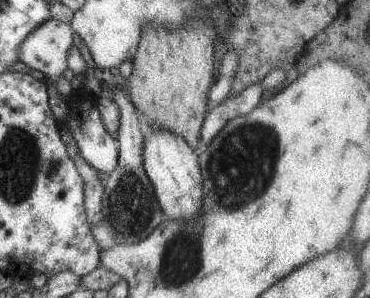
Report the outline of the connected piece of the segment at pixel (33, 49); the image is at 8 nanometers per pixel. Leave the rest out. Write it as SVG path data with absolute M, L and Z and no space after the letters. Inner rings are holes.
M45 20L37 28L33 28L25 40L17 46L17 61L25 64L36 74L41 74L46 83L54 83L62 72L66 70L67 52L73 46L73 30L69 24L57 20Z

